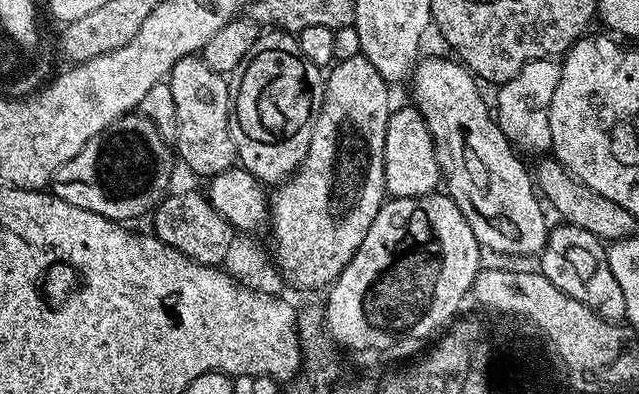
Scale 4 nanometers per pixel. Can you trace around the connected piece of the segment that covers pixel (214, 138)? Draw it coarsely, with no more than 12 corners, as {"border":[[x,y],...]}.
{"border":[[200,57],[169,73],[175,154],[205,180],[234,169],[231,86]]}

